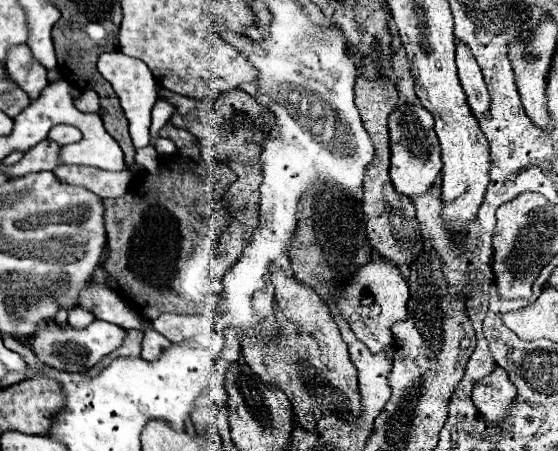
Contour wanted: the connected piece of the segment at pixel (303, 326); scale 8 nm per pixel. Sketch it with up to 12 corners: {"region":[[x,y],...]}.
{"region":[[270,268],[280,340],[244,338],[298,424],[354,422],[358,372],[328,306]]}

